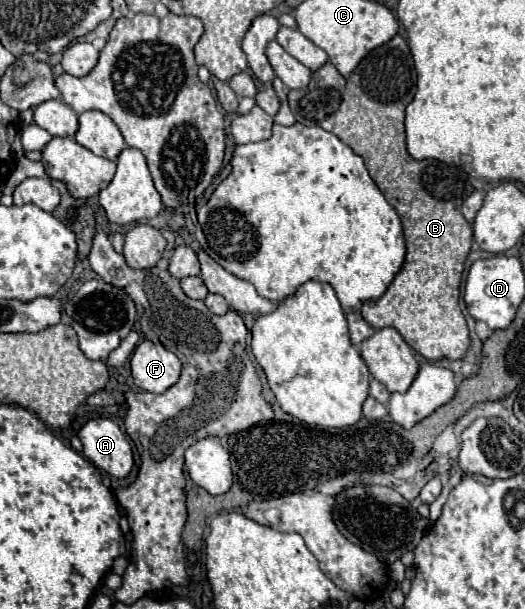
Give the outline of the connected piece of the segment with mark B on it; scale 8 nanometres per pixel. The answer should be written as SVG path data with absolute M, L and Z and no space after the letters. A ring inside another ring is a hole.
M394 36L384 46L370 52L370 56L356 68L350 78L340 76L340 84L332 84L332 64L326 62L320 70L312 74L308 88L290 90L288 102L296 122L304 126L322 126L324 130L336 134L344 144L348 144L354 154L364 158L372 180L382 190L388 204L398 212L406 236L406 262L394 282L388 286L382 298L366 302L362 306L362 318L374 328L396 328L402 338L424 358L436 362L442 358L462 360L470 348L470 334L460 310L460 280L464 270L464 260L468 258L472 246L472 224L464 220L460 204L466 196L466 172L458 166L448 166L438 160L418 162L406 152L404 142L404 112L416 94L416 68L410 48L402 36ZM384 60L382 68L378 62Z

